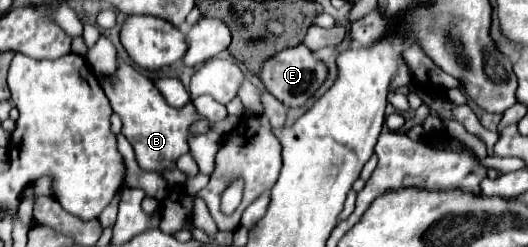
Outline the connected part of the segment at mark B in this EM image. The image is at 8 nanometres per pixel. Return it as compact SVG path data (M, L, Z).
M117 58L115 74L101 74L103 90L111 102L113 112L117 112L123 120L123 136L131 142L137 162L143 170L161 172L165 168L175 168L175 160L181 154L187 154L189 144L189 128L197 120L195 112L181 112L165 102L163 94L153 86L153 80L139 74L133 66L125 64Z

